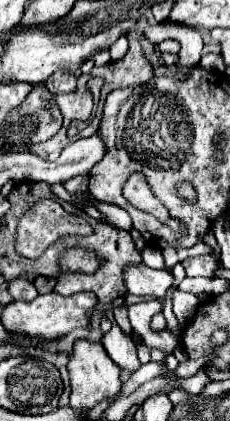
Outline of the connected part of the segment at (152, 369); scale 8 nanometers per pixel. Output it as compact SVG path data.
M149 362L149 364L143 364L139 370L135 370L135 372L129 376L129 380L123 382L119 394L117 394L113 400L117 400L119 396L129 396L129 394L135 392L143 382L147 382L147 380L151 380L151 378L163 376L163 366L165 366L165 362Z

